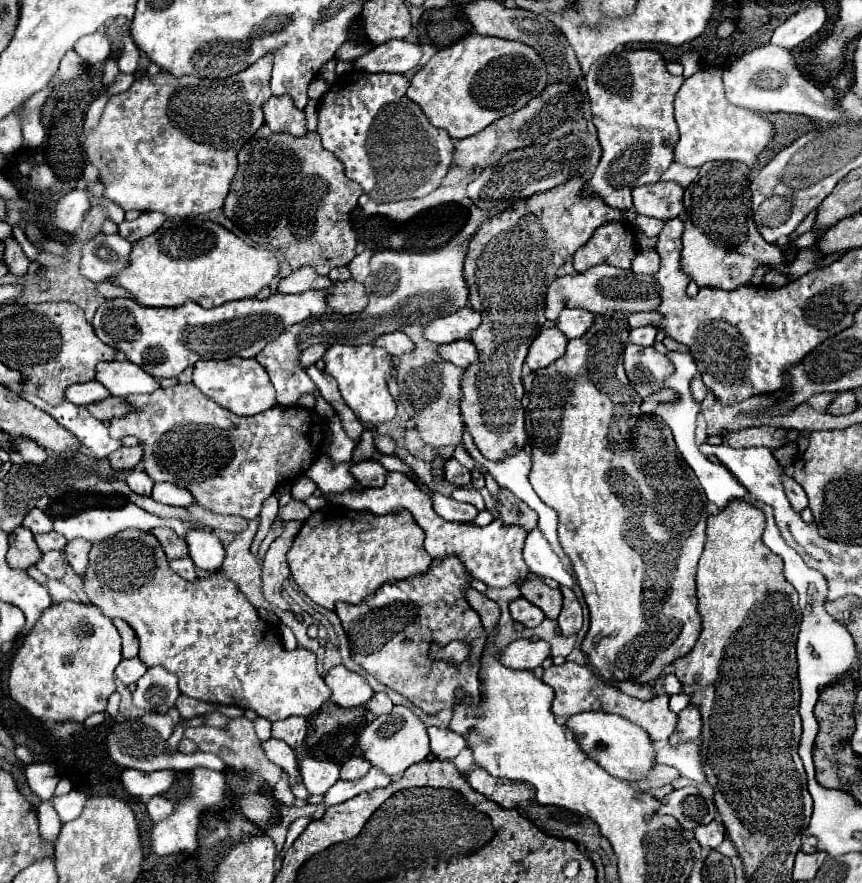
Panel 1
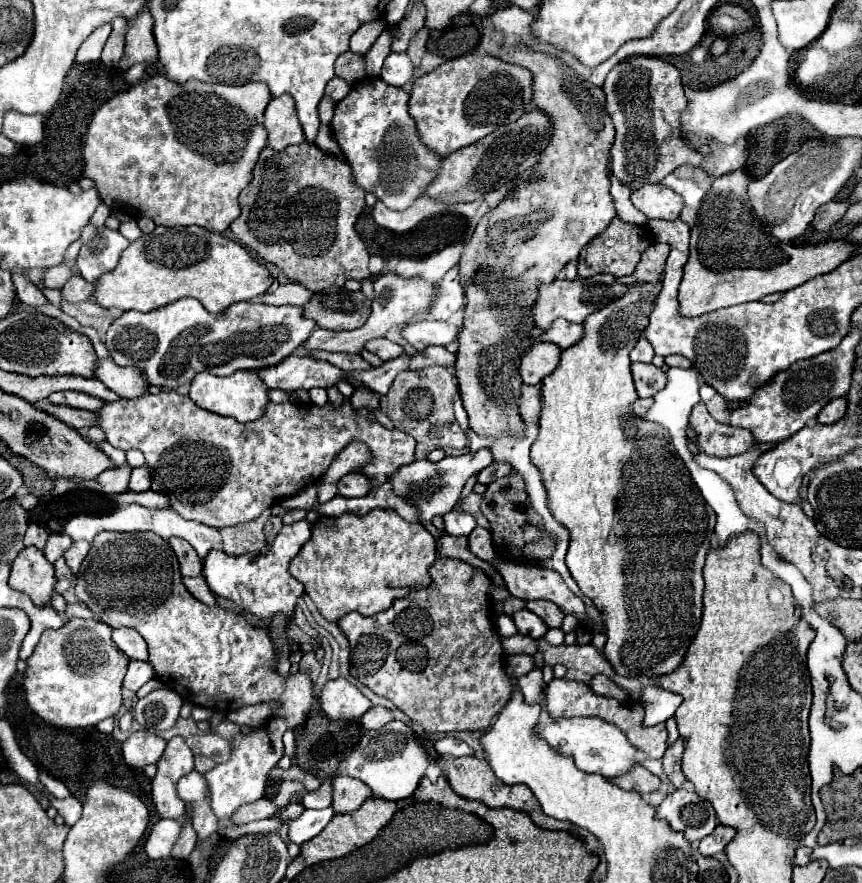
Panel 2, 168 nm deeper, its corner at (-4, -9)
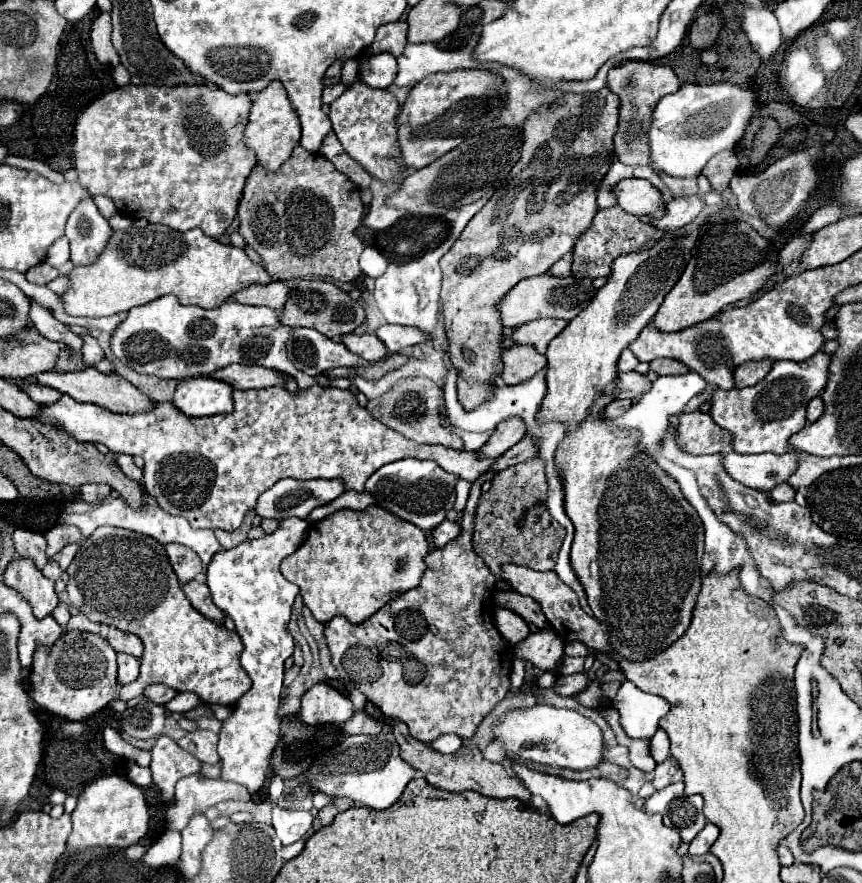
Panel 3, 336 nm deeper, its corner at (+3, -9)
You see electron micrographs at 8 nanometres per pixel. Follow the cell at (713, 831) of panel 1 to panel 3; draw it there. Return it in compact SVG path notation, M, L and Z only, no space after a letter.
M707 823L707 827L689 843L689 855L703 855L711 849L711 845L717 841L719 837L719 827L713 823Z

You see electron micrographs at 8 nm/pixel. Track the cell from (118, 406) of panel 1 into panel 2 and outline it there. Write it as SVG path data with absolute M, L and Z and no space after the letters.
M48 405L44 407L44 411L48 415L54 415L56 419L62 419L66 425L74 427L74 429L88 429L92 425L96 425L96 413L90 411L82 411L82 409L72 409L66 405Z

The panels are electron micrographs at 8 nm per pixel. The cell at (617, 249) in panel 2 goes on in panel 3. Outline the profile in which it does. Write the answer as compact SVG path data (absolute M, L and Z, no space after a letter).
M619 205L611 209L599 209L593 219L593 225L577 239L573 247L573 277L609 277L611 263L617 257L625 253L629 255L633 251L643 251L649 241L659 241L661 237L665 237L663 231L655 229L653 225L641 223L639 217L625 213Z

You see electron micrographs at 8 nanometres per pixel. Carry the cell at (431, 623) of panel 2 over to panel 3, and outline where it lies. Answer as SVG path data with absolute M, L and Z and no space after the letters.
M483 474L473 483L461 517L463 533L445 547L429 551L425 557L429 567L417 589L399 595L359 625L347 621L345 617L335 617L325 625L327 645L339 677L353 683L373 705L383 711L383 715L389 719L401 719L409 727L409 733L423 743L431 743L447 733L455 733L461 739L473 737L485 715L511 688L509 675L513 665L513 647L493 627L493 589L497 577L473 551L471 543L473 515L482 493L481 486L496 474Z

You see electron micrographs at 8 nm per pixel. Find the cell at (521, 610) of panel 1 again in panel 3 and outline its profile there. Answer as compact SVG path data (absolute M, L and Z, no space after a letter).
M497 607L495 611L495 627L511 645L519 643L529 635L529 625L525 623L525 619L503 607Z

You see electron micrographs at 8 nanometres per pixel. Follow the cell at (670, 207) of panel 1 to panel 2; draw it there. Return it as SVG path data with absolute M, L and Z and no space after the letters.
M644 185L632 193L632 203L648 219L672 221L680 215L682 197L664 185Z

